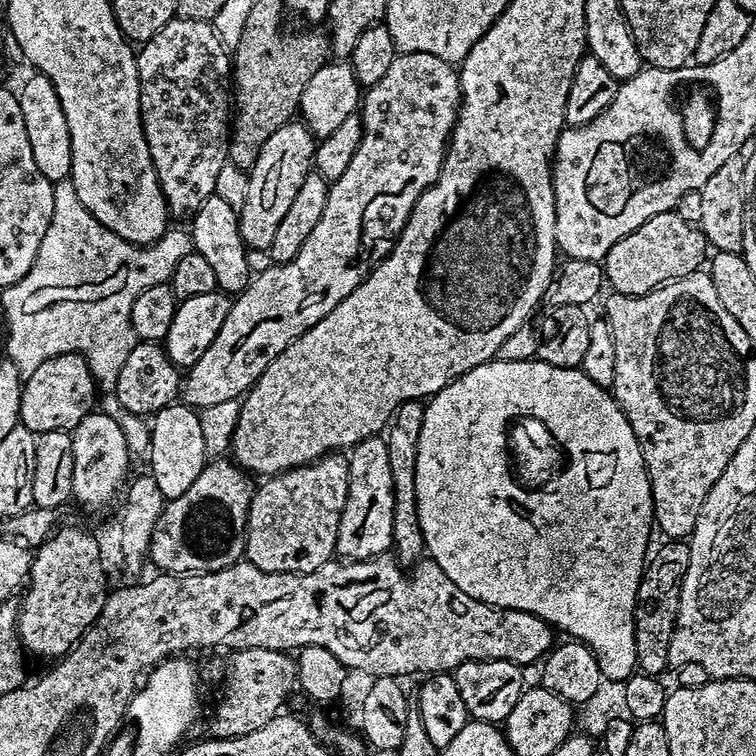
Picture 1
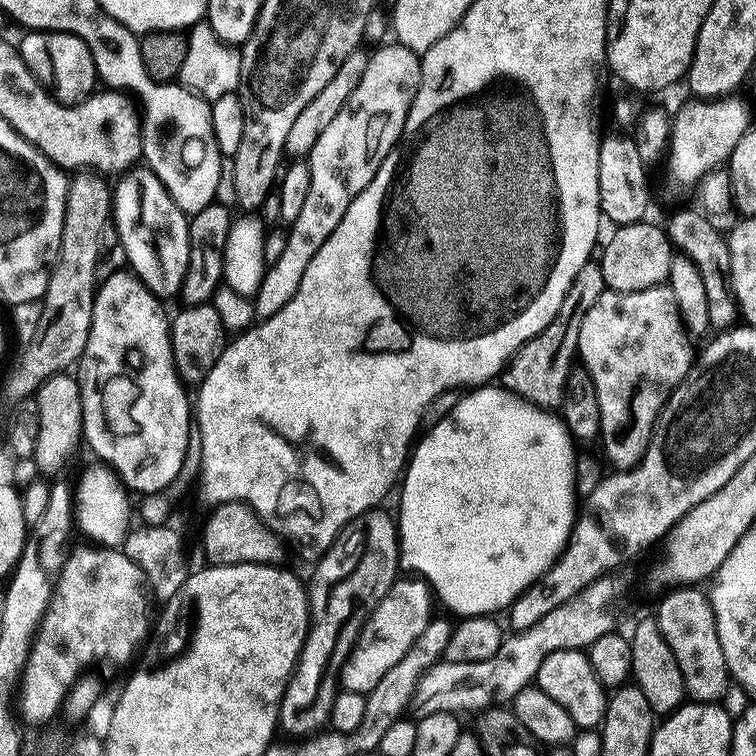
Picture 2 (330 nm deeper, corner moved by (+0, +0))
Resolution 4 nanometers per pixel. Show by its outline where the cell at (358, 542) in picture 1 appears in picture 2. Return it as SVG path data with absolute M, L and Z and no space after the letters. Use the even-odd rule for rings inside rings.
M383 507L371 508L354 518L346 525L336 540L328 547L328 551L319 557L316 569L312 572L312 581L307 581L308 593L308 633L304 645L300 647L300 658L292 670L292 677L284 691L280 703L279 727L296 736L307 737L321 731L327 725L330 706L338 691L340 669L344 667L352 647L360 638L360 629L367 622L368 616L378 606L378 602L392 590L398 579L396 560L398 564L398 524L384 513Z

